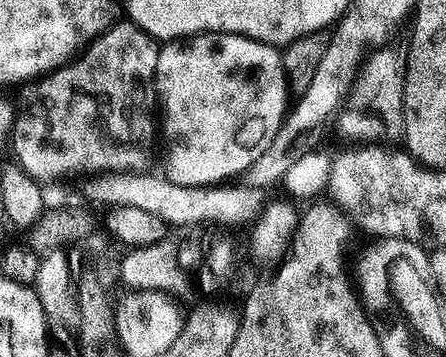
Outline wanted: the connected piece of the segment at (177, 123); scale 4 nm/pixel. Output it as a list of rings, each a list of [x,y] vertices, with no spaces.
[[[199,33],[195,37],[174,39],[162,44],[157,50],[157,76],[155,84],[158,90],[163,91],[163,109],[165,105],[165,137],[169,140],[169,150],[165,153],[164,176],[183,185],[214,186],[216,183],[226,182],[228,179],[240,175],[255,159],[266,151],[268,144],[274,139],[285,120],[287,105],[287,82],[285,68],[281,62],[282,50],[276,45],[268,45],[245,37],[242,33]]]

